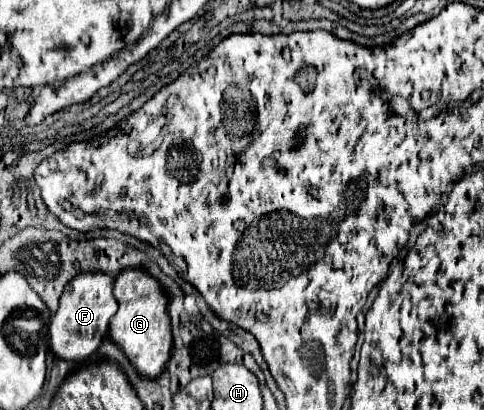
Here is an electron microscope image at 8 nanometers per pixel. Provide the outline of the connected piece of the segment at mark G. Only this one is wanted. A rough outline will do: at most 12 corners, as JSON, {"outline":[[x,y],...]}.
{"outline":[[142,269],[116,277],[110,339],[156,379],[172,351],[168,297]]}

